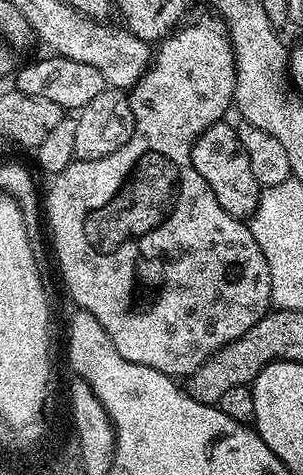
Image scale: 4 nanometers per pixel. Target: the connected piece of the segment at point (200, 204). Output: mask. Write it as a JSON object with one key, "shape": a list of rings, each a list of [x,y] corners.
{"shape":[[[203,16],[195,21],[192,19],[186,26],[176,28],[170,36],[164,36],[158,41],[153,63],[129,92],[135,119],[135,129],[129,142],[125,142],[125,146],[113,150],[113,154],[105,158],[72,160],[71,165],[65,170],[54,173],[52,180],[55,181],[47,192],[47,224],[51,227],[51,244],[55,247],[55,256],[59,259],[59,272],[63,275],[63,284],[67,287],[72,302],[75,303],[74,307],[93,314],[93,318],[97,318],[97,322],[105,326],[105,334],[109,334],[113,346],[117,346],[117,354],[121,354],[121,358],[137,362],[141,366],[149,366],[153,370],[161,370],[172,378],[186,378],[192,372],[196,372],[214,352],[241,338],[241,334],[245,334],[249,326],[256,324],[262,316],[266,316],[272,307],[269,262],[265,262],[265,254],[261,254],[257,238],[253,238],[250,227],[242,219],[233,217],[220,202],[217,202],[216,195],[205,178],[197,172],[191,157],[195,140],[207,128],[222,121],[227,116],[225,115],[227,111],[232,111],[235,98],[235,55],[231,49],[231,40],[227,36],[227,28],[222,20],[211,16]]]}

